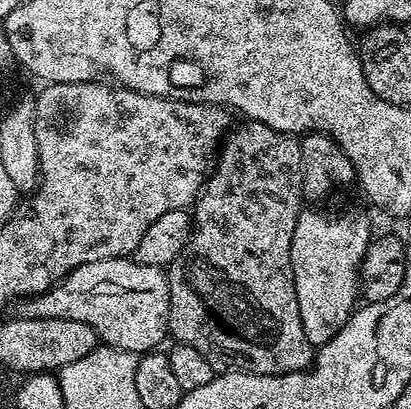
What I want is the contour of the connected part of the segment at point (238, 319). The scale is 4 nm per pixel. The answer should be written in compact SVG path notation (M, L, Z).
M243 121L240 127L232 126L228 130L218 152L217 158L213 163L213 170L203 181L203 190L199 192L193 204L193 230L189 241L185 245L185 249L181 249L181 253L176 257L167 271L167 284L169 285L169 321L167 329L170 338L176 344L184 343L193 349L197 349L197 353L201 353L201 357L205 357L205 361L209 361L209 365L216 373L225 371L247 371L250 375L284 375L285 373L293 373L294 371L305 371L310 368L316 353L316 348L312 347L309 337L305 337L305 329L301 329L301 313L297 309L297 289L293 289L293 267L289 265L289 245L293 241L293 229L297 225L297 217L299 212L304 210L305 200L303 197L303 170L301 169L301 149L299 148L299 139L294 135L286 135L277 129L269 129L269 125L264 123L256 123L254 121Z

